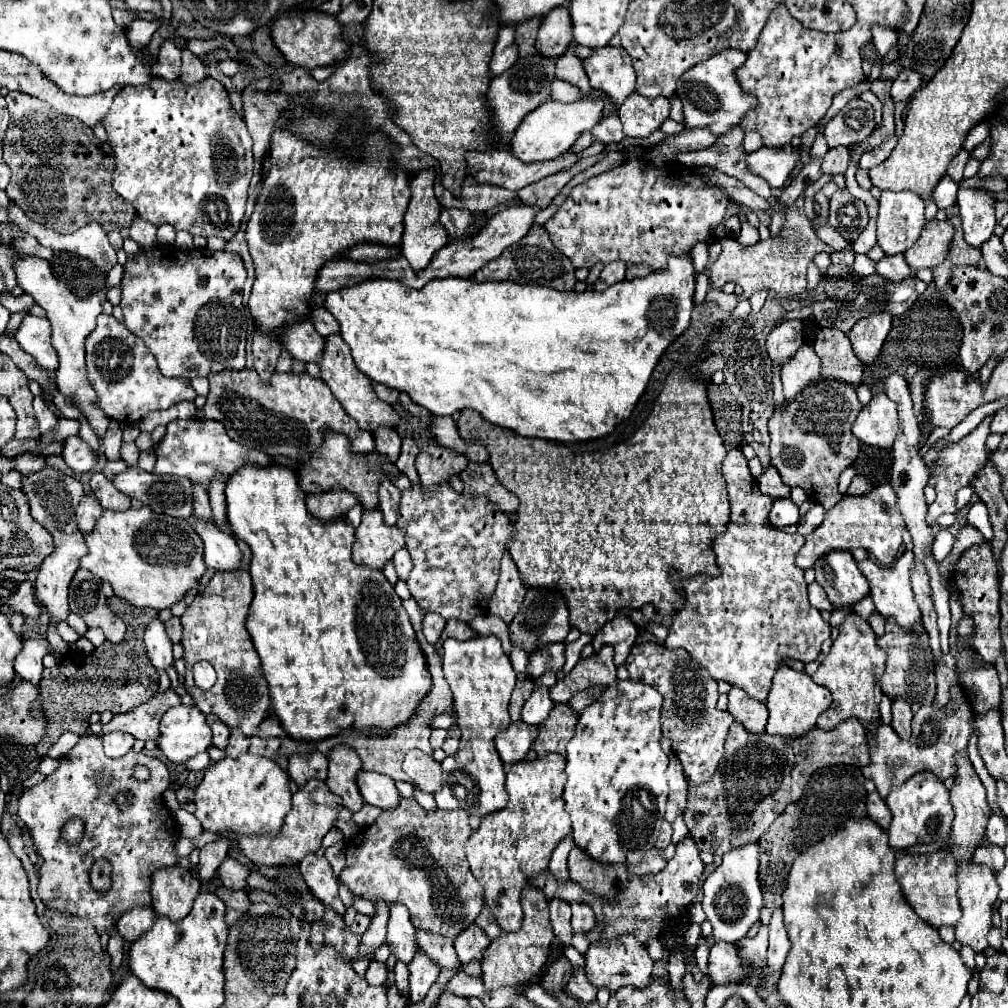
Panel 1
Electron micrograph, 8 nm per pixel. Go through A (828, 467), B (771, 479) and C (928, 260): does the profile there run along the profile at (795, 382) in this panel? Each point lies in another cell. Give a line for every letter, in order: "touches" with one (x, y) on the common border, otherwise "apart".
A: touches (802, 390)
B: apart
C: apart

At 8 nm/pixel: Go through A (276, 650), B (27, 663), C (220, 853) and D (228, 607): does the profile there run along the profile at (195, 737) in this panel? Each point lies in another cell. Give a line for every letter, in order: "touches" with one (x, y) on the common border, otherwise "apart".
A: apart
B: apart
C: apart
D: touches (200, 710)

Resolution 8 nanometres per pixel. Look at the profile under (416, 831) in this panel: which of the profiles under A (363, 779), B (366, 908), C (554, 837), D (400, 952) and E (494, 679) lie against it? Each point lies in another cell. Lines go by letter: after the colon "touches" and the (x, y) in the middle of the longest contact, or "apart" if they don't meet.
A: touches (393, 807)
B: touches (364, 897)
C: touches (472, 870)
D: touches (406, 909)
E: touches (454, 809)

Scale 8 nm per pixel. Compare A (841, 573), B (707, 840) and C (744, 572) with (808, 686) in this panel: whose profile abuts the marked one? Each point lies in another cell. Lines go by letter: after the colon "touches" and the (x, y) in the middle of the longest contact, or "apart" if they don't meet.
A: apart
B: touches (788, 735)
C: touches (772, 680)

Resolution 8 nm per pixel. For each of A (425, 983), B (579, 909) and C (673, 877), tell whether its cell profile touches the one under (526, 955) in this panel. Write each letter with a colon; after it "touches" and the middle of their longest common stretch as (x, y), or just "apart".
A: apart
B: apart
C: touches (541, 890)

